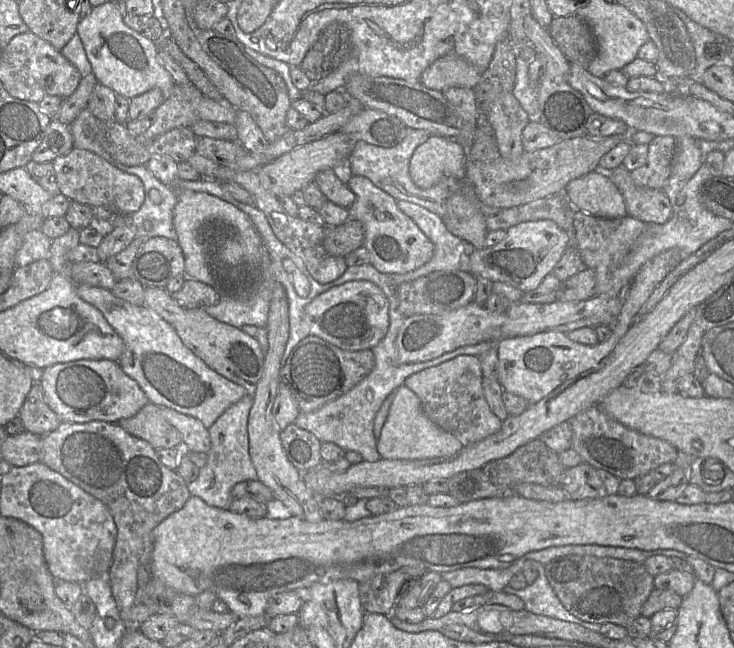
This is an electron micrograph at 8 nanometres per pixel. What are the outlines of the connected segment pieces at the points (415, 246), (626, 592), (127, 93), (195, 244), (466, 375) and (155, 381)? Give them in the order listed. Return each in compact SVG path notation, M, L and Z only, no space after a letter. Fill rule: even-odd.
M353 175L347 183L356 194L356 200L350 207L351 218L363 223L365 240L363 246L370 254L370 264L382 273L403 274L426 264L434 254L434 245L417 224L399 207L397 200L376 186L370 179L361 175Z
M566 555L551 560L544 567L546 578L564 608L589 623L613 623L626 628L641 615L641 608L654 589L654 577L639 562L610 557Z
M106 2L93 7L81 18L77 35L98 83L111 88L117 95L132 99L153 88L159 88L166 95L173 91L176 83L158 60L158 45L125 24L122 3Z
M153 155L147 163L148 169L156 178L178 192L173 223L178 236L177 242L185 258L185 275L187 278L221 287L227 294L249 296L258 283L258 271L263 262L265 250L259 233L249 216L233 203L204 192L179 190L178 166L179 162L168 155ZM230 237L234 237L240 244L242 262L237 266L226 267L220 262L221 249ZM246 274L249 276L248 279L243 278Z
M460 355L409 376L404 385L421 400L426 415L466 447L498 432L503 424L490 409L483 390L483 372L478 356Z
M77 284L77 293L97 307L123 339L124 351L118 362L139 384L150 403L197 418L209 429L231 405L247 394L244 387L223 377L196 356L182 342L173 325L152 309L135 306L101 287Z

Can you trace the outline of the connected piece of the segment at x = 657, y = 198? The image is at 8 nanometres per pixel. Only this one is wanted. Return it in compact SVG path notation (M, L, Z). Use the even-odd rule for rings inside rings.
M622 165L606 172L623 196L627 215L647 224L663 224L672 216L672 205L663 190L637 186Z

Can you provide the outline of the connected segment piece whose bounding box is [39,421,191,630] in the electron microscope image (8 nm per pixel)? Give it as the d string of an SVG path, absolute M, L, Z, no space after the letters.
M61 423L56 430L42 436L39 462L60 473L109 508L117 527L117 538L107 577L127 629L139 630L139 624L131 619L131 608L137 603L138 590L152 577L152 532L191 497L188 483L177 471L169 469L160 461L158 450L128 433L120 423Z

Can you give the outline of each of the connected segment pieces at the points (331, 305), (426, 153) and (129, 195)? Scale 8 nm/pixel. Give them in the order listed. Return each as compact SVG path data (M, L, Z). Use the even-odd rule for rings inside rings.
M366 280L348 281L314 298L305 308L309 332L346 351L372 349L386 335L389 301L384 292Z
M432 134L414 151L409 174L419 188L428 189L444 176L464 182L465 165L466 148L462 142Z
M72 148L68 153L52 161L60 193L72 202L109 206L121 214L131 215L143 205L146 197L143 182L139 177L128 174L113 164L86 149Z

